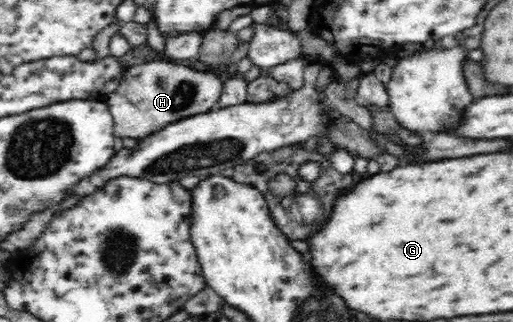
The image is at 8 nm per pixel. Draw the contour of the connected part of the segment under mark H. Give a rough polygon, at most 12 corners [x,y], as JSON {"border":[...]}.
{"border":[[168,60],[127,66],[102,99],[140,141],[212,110],[223,82]]}

